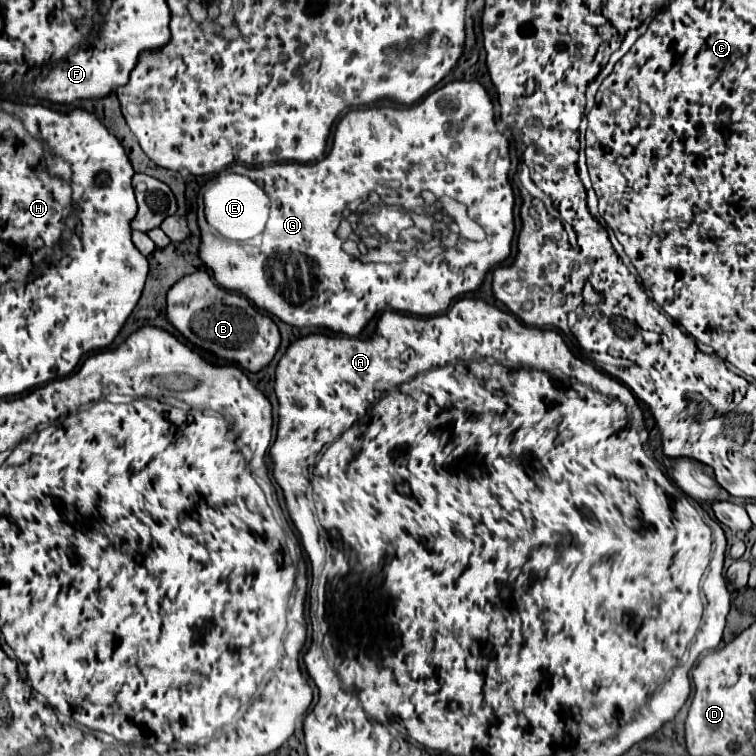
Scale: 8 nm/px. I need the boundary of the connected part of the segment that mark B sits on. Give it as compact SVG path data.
M206 271L186 275L170 287L166 295L166 319L194 347L200 347L218 359L236 363L250 373L264 369L274 359L280 345L276 323L260 313L246 297L214 285Z

